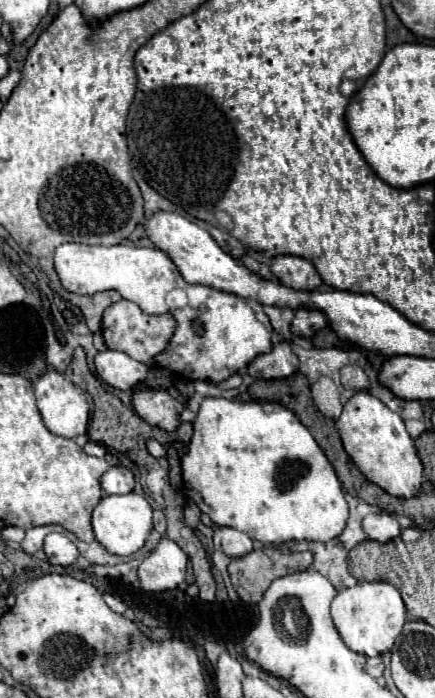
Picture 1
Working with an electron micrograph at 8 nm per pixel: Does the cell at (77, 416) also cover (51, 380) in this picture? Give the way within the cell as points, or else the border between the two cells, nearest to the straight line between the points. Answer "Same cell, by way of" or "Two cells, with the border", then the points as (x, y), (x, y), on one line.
Same cell, by way of (78, 407)

